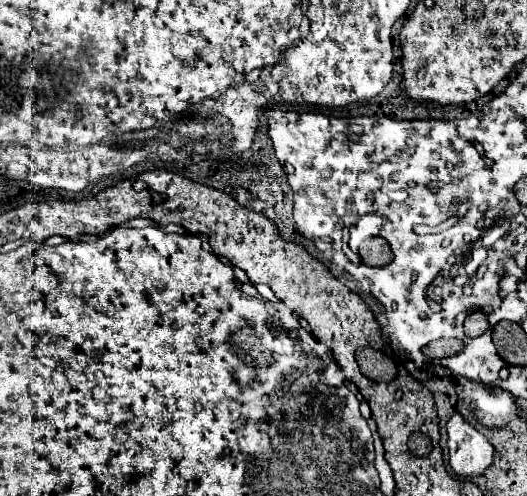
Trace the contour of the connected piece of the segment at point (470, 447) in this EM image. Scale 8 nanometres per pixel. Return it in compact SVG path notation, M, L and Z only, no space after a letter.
M458 412L446 424L450 466L458 476L480 476L494 456L492 444Z

